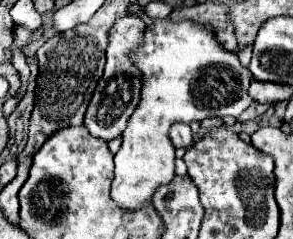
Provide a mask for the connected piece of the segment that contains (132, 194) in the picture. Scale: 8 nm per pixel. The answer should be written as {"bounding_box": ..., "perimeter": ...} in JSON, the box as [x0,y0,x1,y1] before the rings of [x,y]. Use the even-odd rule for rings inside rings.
{"bounding_box":[111,19,253,211],"perimeter":[[[155,19],[153,27],[145,29],[145,41],[131,53],[133,63],[143,73],[143,89],[141,101],[131,115],[127,129],[123,131],[121,149],[115,153],[115,177],[111,183],[111,199],[127,211],[141,209],[153,201],[153,193],[159,185],[167,185],[175,177],[175,147],[169,139],[169,129],[173,123],[191,123],[203,121],[205,117],[239,117],[253,99],[249,97],[247,89],[251,83],[251,71],[239,63],[239,57],[233,51],[225,51],[209,25],[199,25],[193,21],[171,21]]]}

